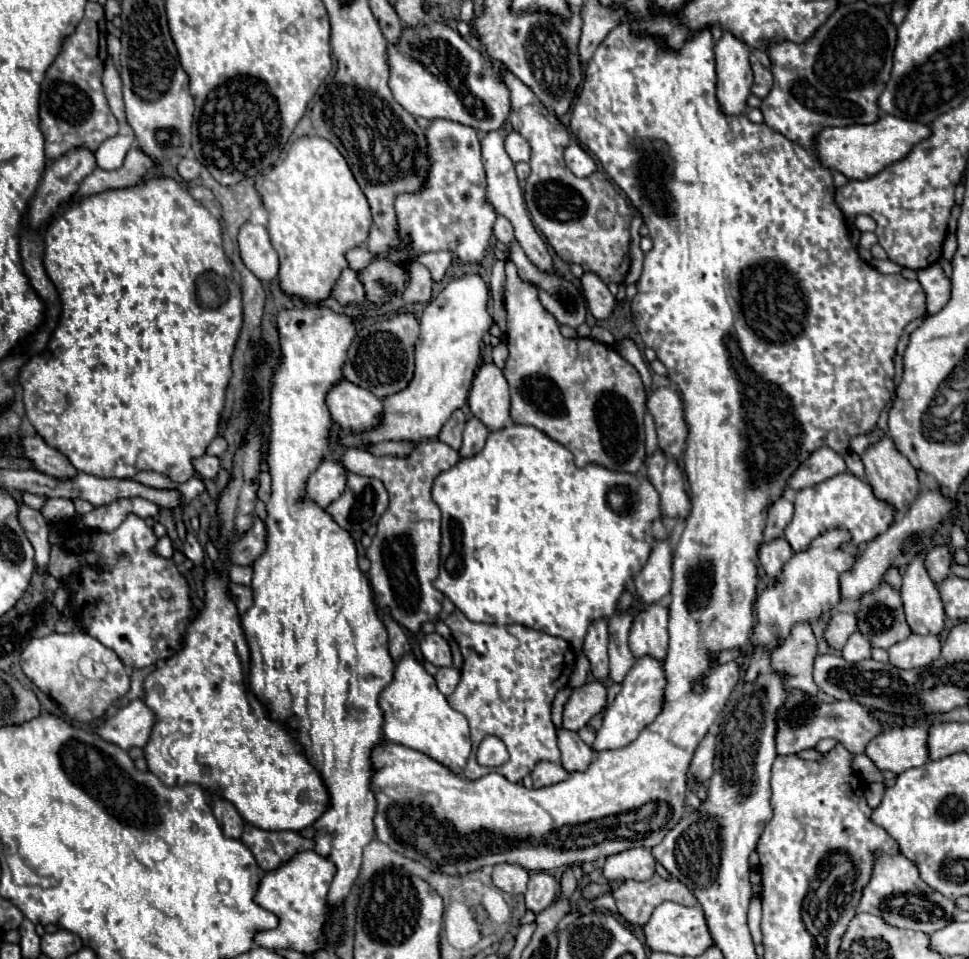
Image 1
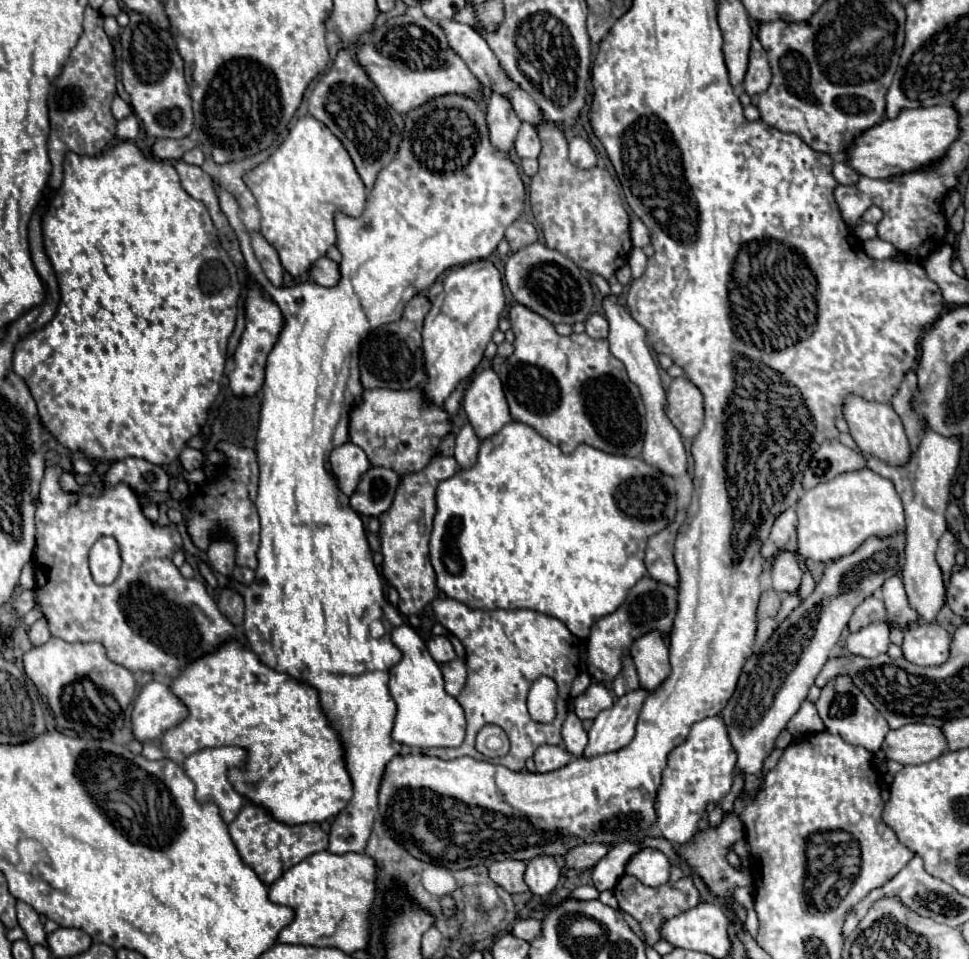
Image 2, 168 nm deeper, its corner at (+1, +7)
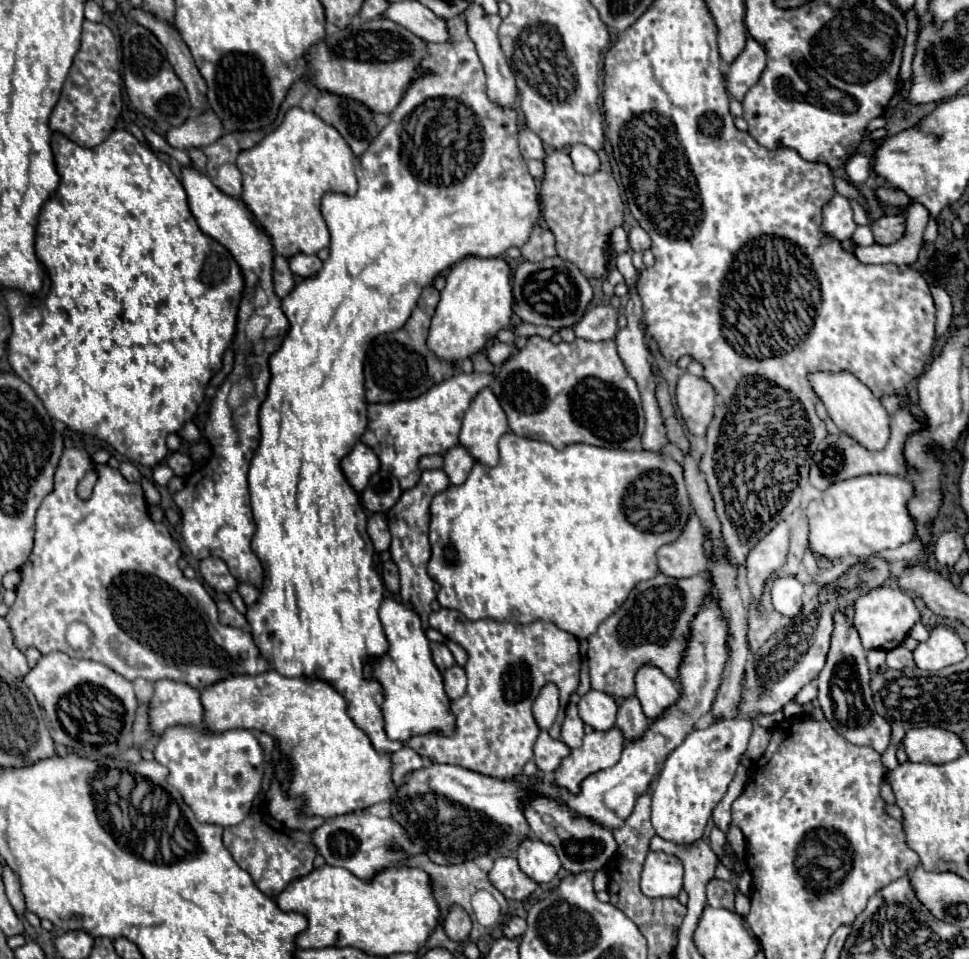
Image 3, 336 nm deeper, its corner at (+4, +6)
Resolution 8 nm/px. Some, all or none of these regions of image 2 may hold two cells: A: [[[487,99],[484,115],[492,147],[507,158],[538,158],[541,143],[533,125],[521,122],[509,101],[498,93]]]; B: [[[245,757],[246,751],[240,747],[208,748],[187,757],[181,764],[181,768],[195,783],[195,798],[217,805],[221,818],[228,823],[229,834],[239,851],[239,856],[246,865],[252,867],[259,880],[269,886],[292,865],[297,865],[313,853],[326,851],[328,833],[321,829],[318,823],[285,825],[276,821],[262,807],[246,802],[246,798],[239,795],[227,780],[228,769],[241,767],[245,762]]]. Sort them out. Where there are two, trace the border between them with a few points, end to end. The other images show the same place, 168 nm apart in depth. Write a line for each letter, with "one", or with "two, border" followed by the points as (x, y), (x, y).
A: two, border (522, 122), (514, 139), (513, 151), (515, 154)
B: two, border (245, 801), (236, 816), (228, 824)

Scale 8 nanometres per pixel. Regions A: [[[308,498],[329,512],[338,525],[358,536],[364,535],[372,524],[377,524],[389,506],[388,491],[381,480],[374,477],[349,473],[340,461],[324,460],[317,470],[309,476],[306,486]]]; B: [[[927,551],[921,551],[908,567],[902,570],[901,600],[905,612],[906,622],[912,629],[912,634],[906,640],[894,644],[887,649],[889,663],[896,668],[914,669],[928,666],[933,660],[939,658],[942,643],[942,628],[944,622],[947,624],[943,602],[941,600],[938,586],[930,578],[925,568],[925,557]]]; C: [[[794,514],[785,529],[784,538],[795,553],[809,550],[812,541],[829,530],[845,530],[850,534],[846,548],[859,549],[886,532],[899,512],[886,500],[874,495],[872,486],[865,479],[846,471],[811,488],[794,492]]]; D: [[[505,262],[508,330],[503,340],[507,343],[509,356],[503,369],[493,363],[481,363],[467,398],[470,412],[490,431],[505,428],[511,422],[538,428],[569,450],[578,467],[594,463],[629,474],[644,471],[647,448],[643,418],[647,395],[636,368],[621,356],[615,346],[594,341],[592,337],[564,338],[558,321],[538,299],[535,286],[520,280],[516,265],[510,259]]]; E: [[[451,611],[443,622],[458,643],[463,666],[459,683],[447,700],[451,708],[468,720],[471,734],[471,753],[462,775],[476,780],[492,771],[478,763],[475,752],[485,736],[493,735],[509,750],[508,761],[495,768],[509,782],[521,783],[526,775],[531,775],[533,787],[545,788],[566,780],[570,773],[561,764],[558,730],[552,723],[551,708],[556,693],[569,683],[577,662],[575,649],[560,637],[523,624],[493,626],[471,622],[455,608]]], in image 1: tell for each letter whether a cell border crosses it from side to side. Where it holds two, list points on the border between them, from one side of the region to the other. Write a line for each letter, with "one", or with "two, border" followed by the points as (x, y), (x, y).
A: two, border (348, 472), (346, 474), (344, 491), (324, 508)
B: two, border (912, 633), (920, 635), (930, 634), (939, 637)
C: one
D: two, border (503, 369), (502, 373), (508, 384), (510, 400), (508, 413), (512, 421)
E: two, border (560, 763), (549, 760), (540, 761), (530, 772), (531, 774)

